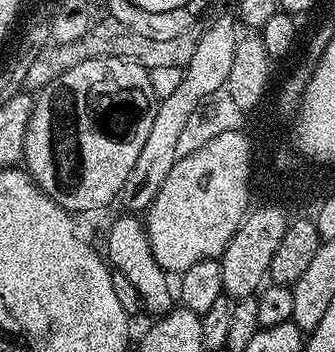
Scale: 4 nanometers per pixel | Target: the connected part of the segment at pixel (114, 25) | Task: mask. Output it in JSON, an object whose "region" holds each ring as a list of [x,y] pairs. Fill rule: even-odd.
{"region":[[[103,16],[99,23],[92,25],[76,42],[64,42],[59,49],[59,70],[68,70],[81,60],[93,60],[94,58],[134,58],[136,62],[146,66],[152,72],[158,70],[179,70],[182,71],[197,49],[197,40],[200,31],[191,29],[184,32],[181,36],[174,37],[173,40],[149,40],[148,37],[137,36],[136,32],[131,31],[124,24],[117,20]]]}

